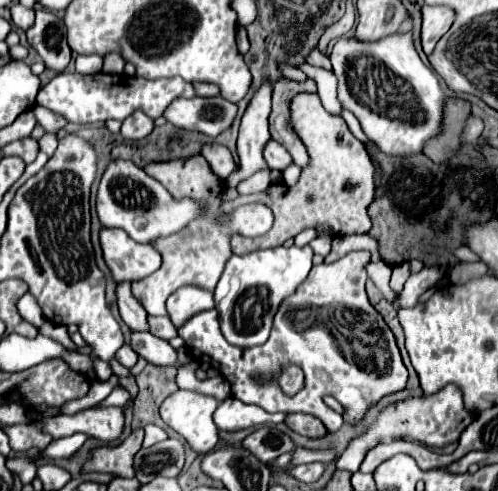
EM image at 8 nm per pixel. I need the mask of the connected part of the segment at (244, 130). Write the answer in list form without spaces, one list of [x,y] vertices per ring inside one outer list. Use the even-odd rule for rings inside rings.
[[[263,83],[263,87],[255,93],[241,119],[239,139],[237,139],[239,169],[233,171],[225,181],[229,191],[233,191],[243,179],[265,169],[271,173],[271,183],[281,181],[281,173],[271,169],[263,157],[263,149],[271,139],[269,123],[267,123],[269,113],[271,113],[271,85]]]

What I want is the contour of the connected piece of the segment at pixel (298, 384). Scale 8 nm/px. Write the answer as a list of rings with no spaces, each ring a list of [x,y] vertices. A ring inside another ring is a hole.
[[[287,365],[277,375],[277,383],[283,389],[283,393],[295,395],[295,393],[299,393],[303,389],[303,371],[299,367],[295,367],[295,365]]]

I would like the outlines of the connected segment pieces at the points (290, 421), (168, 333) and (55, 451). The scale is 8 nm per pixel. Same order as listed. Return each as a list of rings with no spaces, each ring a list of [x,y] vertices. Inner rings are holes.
[[[289,413],[287,417],[287,425],[299,433],[299,435],[307,435],[307,437],[323,437],[327,433],[327,429],[323,427],[323,423],[313,417],[313,415],[305,415],[305,413]]]
[[[149,317],[149,325],[151,325],[151,333],[165,341],[171,341],[179,335],[177,327],[171,323],[169,317]]]
[[[71,435],[71,437],[53,439],[51,447],[47,451],[47,457],[71,457],[83,447],[85,441],[87,441],[85,435]]]

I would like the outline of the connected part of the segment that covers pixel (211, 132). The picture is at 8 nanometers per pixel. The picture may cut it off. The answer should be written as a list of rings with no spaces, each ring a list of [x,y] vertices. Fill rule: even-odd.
[[[197,97],[197,99],[175,99],[163,113],[169,123],[189,131],[201,131],[209,137],[217,137],[227,131],[239,107],[223,97]]]

